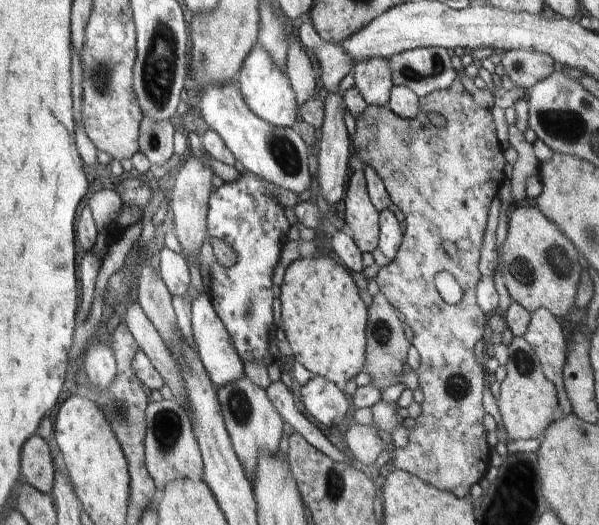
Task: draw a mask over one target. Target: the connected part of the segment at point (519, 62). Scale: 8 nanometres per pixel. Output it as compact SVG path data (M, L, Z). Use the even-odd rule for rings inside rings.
M511 50L501 56L505 69L502 76L502 87L531 89L537 82L545 80L555 71L555 60L549 54L535 50Z

